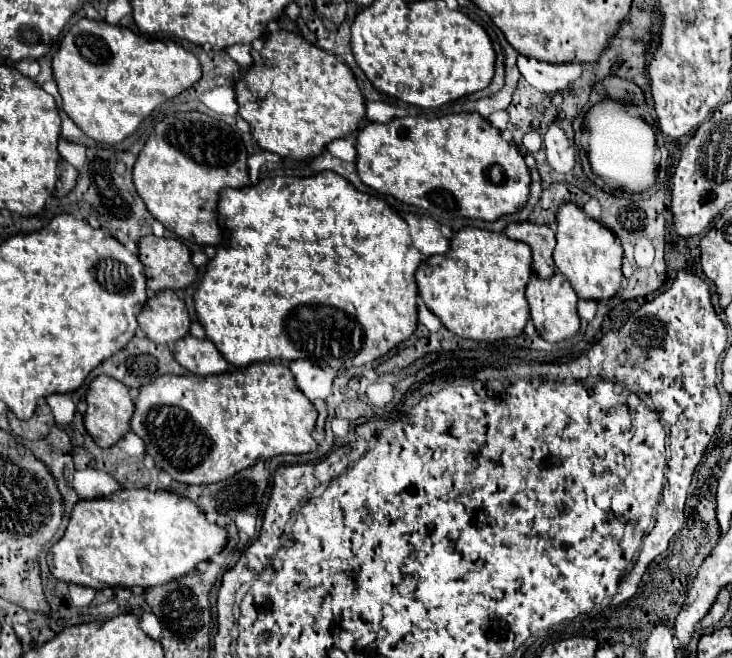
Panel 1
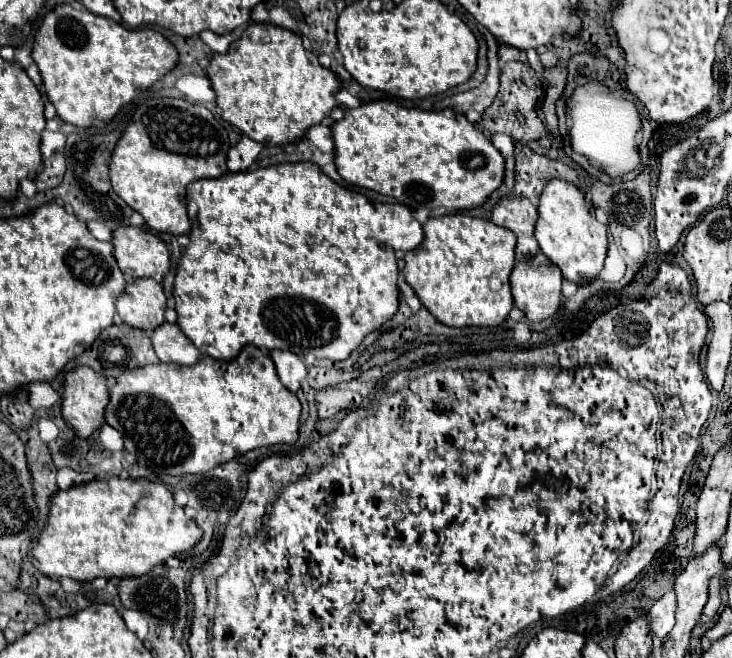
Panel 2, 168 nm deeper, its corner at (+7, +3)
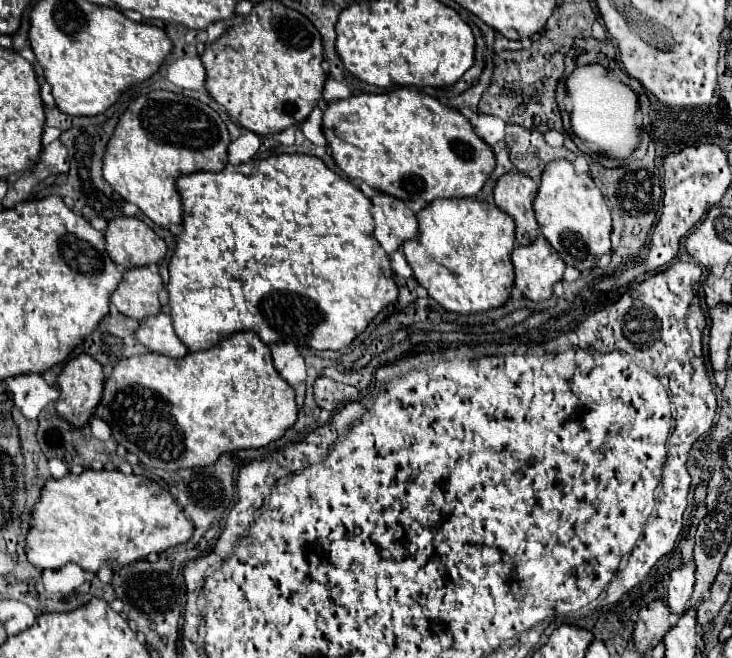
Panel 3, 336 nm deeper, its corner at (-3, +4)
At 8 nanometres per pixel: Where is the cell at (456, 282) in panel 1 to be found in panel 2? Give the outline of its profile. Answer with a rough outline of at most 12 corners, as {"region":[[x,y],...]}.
{"region":[[429,216],[403,276],[447,326],[511,308],[515,234]]}

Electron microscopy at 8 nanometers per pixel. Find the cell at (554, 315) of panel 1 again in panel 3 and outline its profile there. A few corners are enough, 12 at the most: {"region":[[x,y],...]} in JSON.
{"region":[[543,235],[515,247],[515,287],[549,299],[565,261]]}

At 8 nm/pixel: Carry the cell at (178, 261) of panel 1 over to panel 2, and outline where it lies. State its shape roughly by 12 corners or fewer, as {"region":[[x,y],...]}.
{"region":[[135,226],[113,232],[113,256],[125,276],[169,272],[159,236]]}

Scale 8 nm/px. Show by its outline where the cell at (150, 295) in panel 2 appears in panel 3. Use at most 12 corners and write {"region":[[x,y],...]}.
{"region":[[127,269],[111,303],[137,321],[161,313],[163,279]]}

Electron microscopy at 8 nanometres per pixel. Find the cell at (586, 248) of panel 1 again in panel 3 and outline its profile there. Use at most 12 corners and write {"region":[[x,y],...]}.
{"region":[[557,159],[533,203],[559,257],[589,271],[611,253],[611,211]]}

